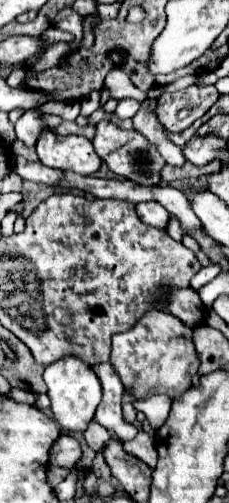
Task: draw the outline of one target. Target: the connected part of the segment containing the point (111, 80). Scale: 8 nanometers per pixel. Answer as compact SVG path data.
M112 69L108 75L106 75L106 79L104 79L104 85L102 85L102 89L98 89L98 93L108 93L112 99L126 99L126 97L130 97L130 99L136 99L136 101L144 101L146 99L146 93L144 91L140 91L140 89L136 89L136 85L128 79L128 75L124 75L124 71L120 71L120 69Z

